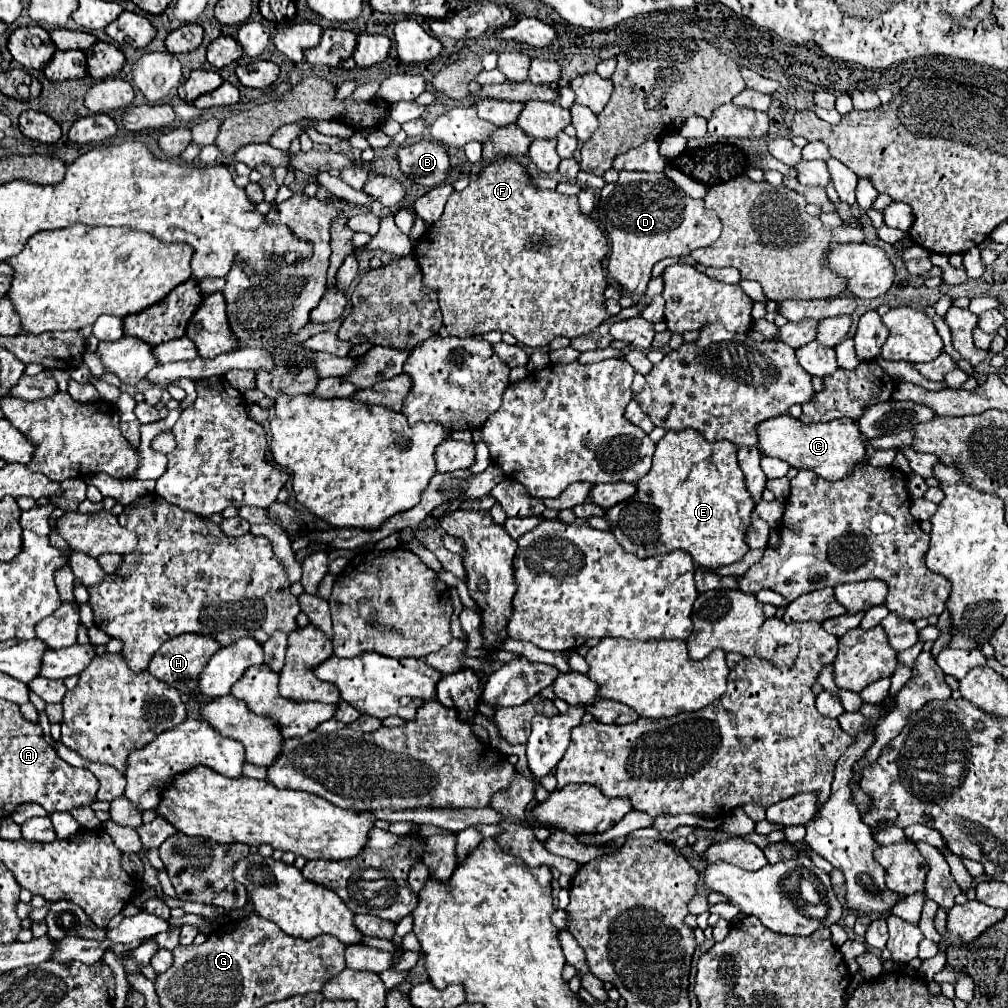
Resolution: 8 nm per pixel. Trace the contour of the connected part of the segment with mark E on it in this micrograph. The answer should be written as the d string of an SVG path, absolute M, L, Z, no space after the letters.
M698 430L666 432L656 444L650 472L636 484L636 496L606 512L612 534L624 550L648 558L680 548L692 556L694 564L708 570L740 560L748 552L744 534L754 500L748 494L736 452L738 446L732 442L708 442Z

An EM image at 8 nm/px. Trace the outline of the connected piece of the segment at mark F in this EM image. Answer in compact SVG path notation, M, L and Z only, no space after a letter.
M500 158L492 164L488 164L476 180L472 180L468 184L466 190L462 192L454 192L444 208L444 214L440 216L438 222L430 224L428 230L418 238L418 244L414 246L412 256L416 258L420 270L422 270L422 282L428 288L436 288L438 292L438 302L440 302L440 310L444 316L444 324L440 328L440 336L458 336L458 338L466 338L466 336L480 336L484 332L496 330L496 332L510 332L520 344L530 346L530 348L542 348L548 346L554 338L558 336L566 336L566 338L576 338L582 334L588 334L590 330L594 330L598 324L602 324L604 320L610 318L610 314L606 312L606 298L604 298L604 290L608 288L608 280L604 276L602 270L602 260L608 252L608 242L606 236L602 234L602 230L598 228L598 224L580 212L578 208L578 198L576 196L564 196L558 194L556 190L540 190L538 186L534 186L530 182L530 174L526 172L526 166L522 166L520 162L512 160L512 158Z

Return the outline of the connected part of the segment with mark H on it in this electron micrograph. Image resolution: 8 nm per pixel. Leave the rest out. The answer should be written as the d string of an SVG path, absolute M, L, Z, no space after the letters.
M180 634L160 646L154 658L148 664L148 672L156 678L164 680L168 686L174 686L180 694L196 694L198 692L198 678L204 670L206 662L218 652L220 644L202 634Z

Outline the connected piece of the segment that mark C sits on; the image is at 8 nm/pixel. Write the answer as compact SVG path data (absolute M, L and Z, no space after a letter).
M784 414L780 418L770 418L760 424L760 442L764 456L776 456L786 460L794 468L814 470L820 478L836 482L852 474L856 464L866 464L866 448L860 438L860 428L850 418L838 418L824 424L802 424L800 420Z

